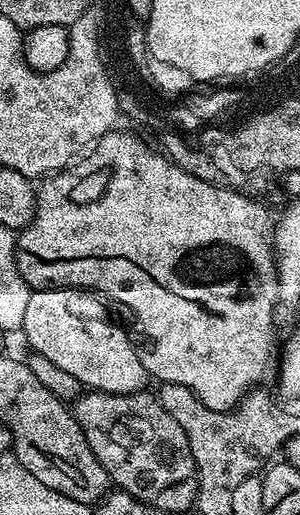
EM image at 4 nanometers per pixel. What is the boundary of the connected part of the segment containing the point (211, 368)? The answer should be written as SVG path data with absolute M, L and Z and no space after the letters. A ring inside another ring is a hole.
M115 130L109 132L107 136L102 136L98 139L97 144L93 145L81 158L75 159L73 163L62 169L61 172L55 172L43 179L37 185L36 191L38 201L34 207L34 223L21 229L16 236L16 266L20 270L20 274L24 278L24 282L29 284L31 289L39 288L76 288L79 290L93 290L95 293L101 294L103 297L111 296L118 304L123 304L126 308L131 308L134 311L134 316L138 319L138 324L142 327L142 332L151 340L150 349L147 352L141 353L142 364L146 367L147 373L151 377L154 376L158 382L162 384L179 384L188 390L192 390L204 402L204 406L208 406L217 412L228 412L238 407L242 403L243 396L250 391L251 388L261 385L262 379L266 376L266 371L270 368L270 355L275 355L276 344L274 348L274 327L276 321L274 318L274 307L278 304L278 265L274 259L274 249L272 247L272 216L270 220L270 212L262 204L257 204L253 195L247 194L242 190L235 190L232 187L222 186L218 190L209 188L206 184L198 183L198 178L192 174L188 174L180 166L176 166L174 161L169 156L163 154L157 147L149 148L140 137L134 132L121 132Z

